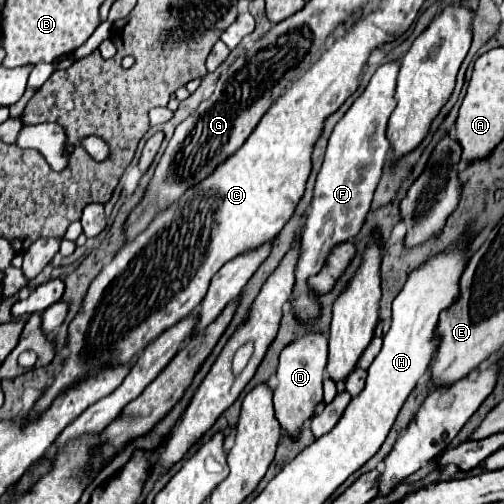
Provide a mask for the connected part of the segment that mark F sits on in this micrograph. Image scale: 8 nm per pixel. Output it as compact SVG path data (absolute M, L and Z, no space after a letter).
M387 61L385 65L381 65L373 73L365 91L355 99L355 103L341 117L341 121L335 125L329 137L325 161L317 175L309 219L301 233L301 257L295 269L297 295L293 299L293 307L301 319L315 317L319 311L317 303L313 301L313 293L307 289L307 277L321 271L325 257L337 243L349 241L357 235L371 207L373 191L381 177L383 161L389 149L385 133L387 133L389 115L393 113L395 107L397 71L399 71L399 61Z

